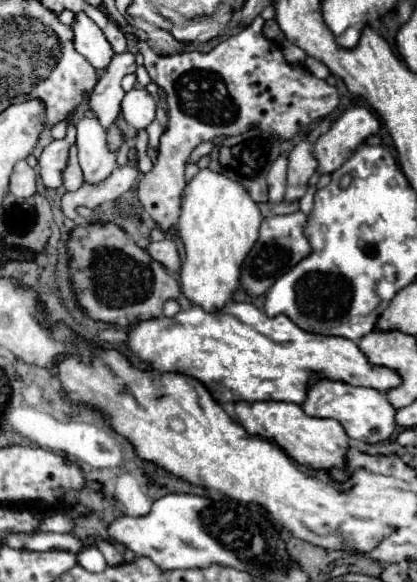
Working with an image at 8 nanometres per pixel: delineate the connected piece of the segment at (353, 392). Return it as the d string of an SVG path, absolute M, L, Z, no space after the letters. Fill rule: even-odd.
M325 377L311 379L307 387L307 397L301 403L301 407L309 417L339 421L351 439L365 441L365 443L381 443L389 439L397 427L395 425L397 411L381 391L371 389L371 387L353 387L349 383L331 381Z

